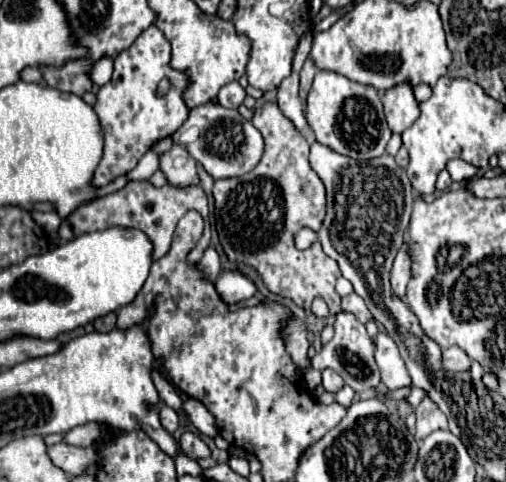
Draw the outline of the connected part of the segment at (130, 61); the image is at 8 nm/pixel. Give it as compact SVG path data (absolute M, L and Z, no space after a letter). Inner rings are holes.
M147 27L129 49L115 57L115 71L107 85L99 87L95 113L99 115L101 129L105 135L103 159L95 171L93 185L103 187L119 175L129 173L137 161L151 149L153 143L171 137L187 119L189 109L183 101L183 91L189 87L189 77L185 71L177 71L169 65L171 45L157 27ZM167 77L171 89L165 97L157 97L157 83Z

